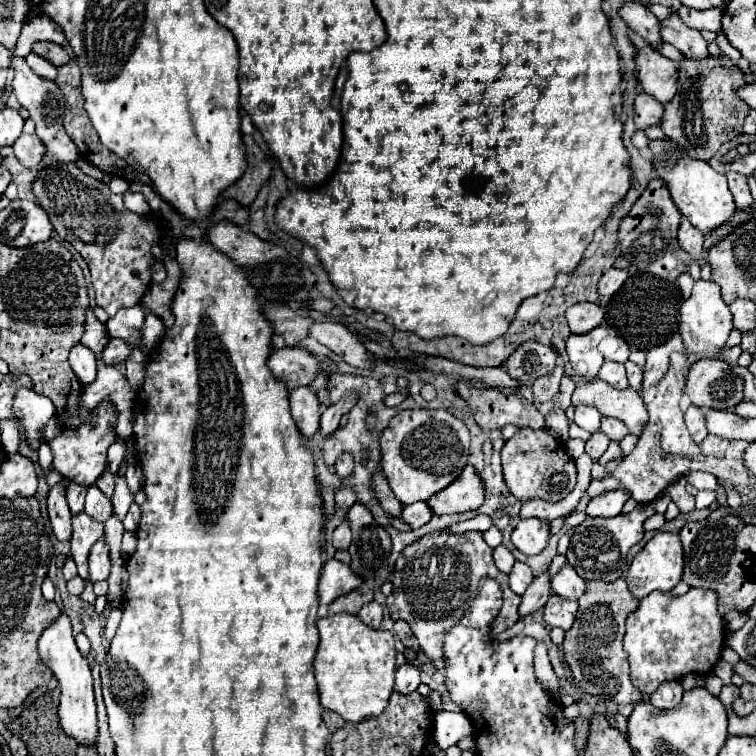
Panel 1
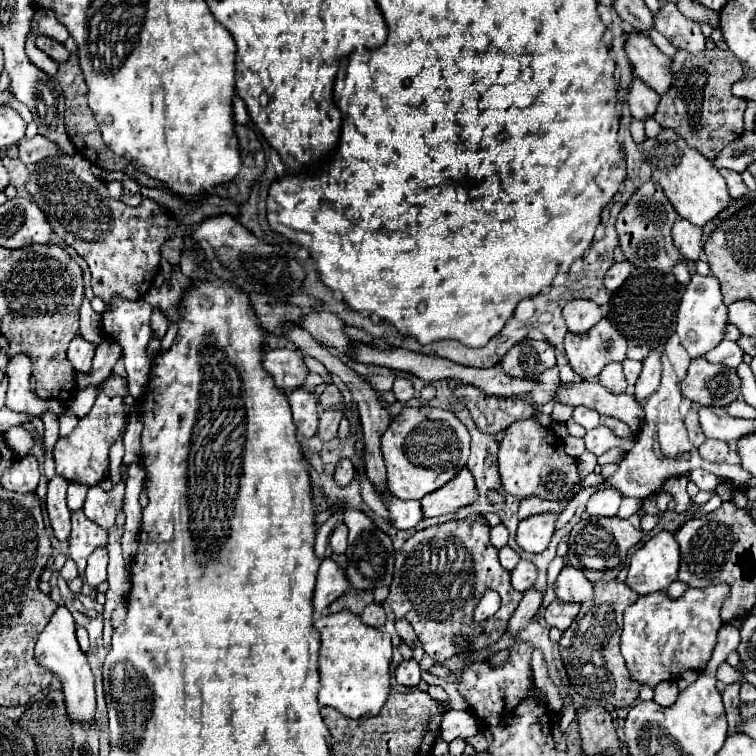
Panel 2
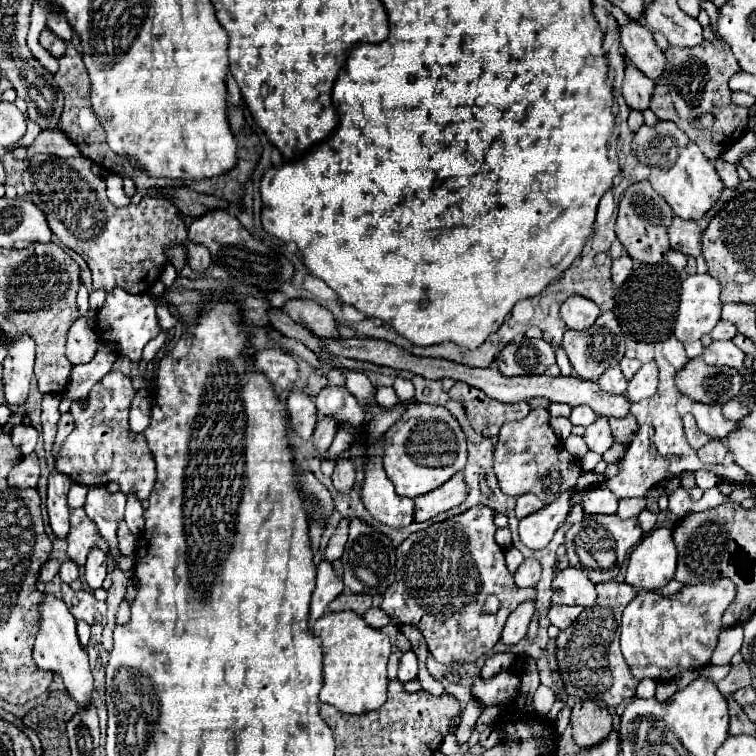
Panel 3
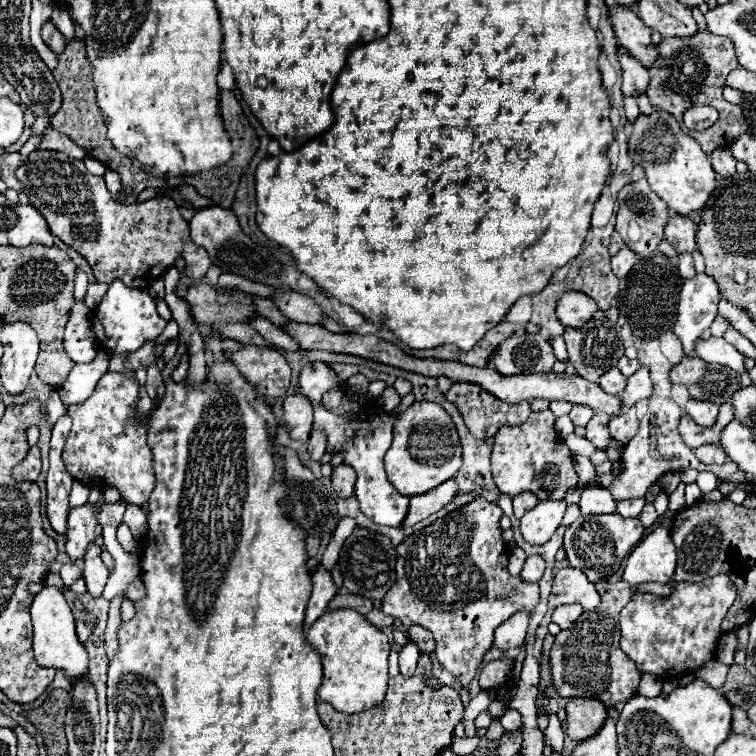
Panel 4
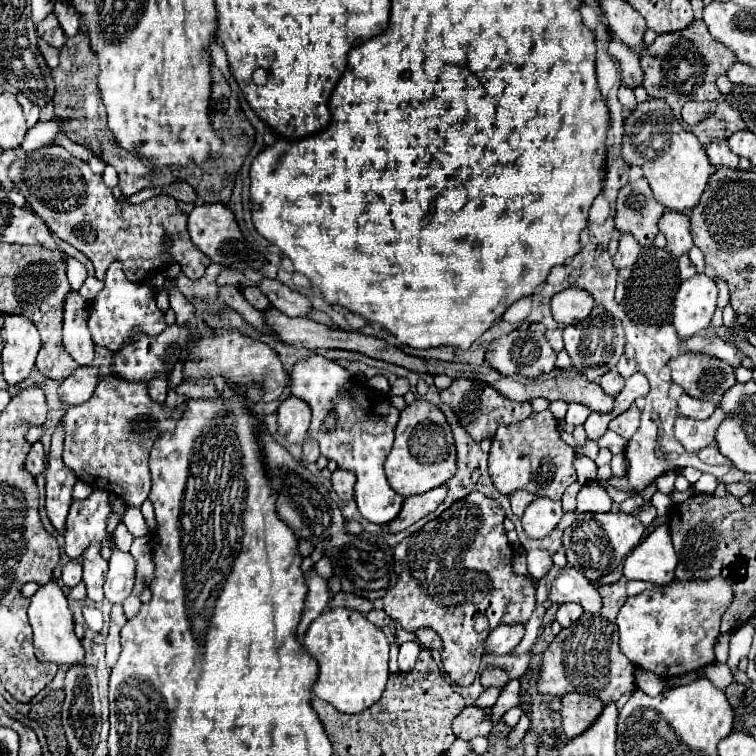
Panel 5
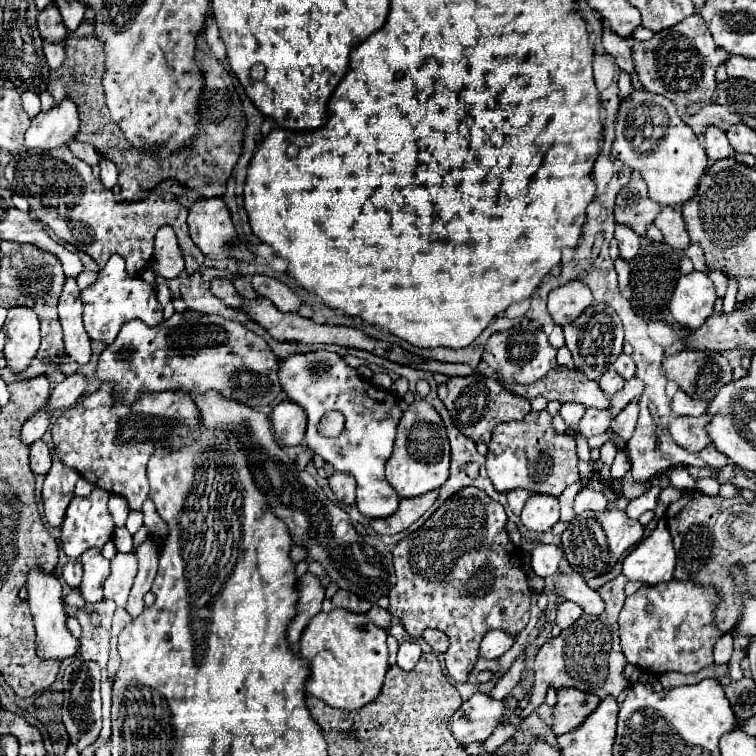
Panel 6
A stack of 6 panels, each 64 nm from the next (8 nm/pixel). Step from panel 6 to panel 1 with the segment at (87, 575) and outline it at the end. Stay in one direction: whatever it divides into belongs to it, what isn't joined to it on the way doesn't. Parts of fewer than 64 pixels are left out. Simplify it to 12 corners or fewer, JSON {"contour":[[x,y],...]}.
{"contour":[[100,538],[90,550],[90,580],[110,574],[110,548]]}

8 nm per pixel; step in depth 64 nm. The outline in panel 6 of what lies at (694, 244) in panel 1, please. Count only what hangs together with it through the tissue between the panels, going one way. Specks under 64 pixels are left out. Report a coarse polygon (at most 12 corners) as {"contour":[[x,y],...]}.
{"contour":[[664,206],[654,220],[664,242],[686,250],[690,238],[680,208]]}

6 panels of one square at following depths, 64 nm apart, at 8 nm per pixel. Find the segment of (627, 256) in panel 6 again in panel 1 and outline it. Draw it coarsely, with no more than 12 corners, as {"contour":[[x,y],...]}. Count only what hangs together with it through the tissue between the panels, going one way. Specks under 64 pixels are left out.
{"contour":[[610,268],[598,282],[600,298],[612,298],[628,270]]}

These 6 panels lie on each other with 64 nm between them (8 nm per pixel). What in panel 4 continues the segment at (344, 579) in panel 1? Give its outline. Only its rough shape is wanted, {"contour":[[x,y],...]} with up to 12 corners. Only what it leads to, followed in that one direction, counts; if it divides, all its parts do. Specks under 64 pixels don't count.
{"contour":[[322,566],[312,574],[304,630],[320,618],[338,586]]}

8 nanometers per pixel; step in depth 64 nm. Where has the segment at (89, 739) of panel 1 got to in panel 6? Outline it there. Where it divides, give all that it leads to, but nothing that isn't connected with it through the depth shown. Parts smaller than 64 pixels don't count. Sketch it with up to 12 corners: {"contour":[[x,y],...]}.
{"contour":[[32,570],[30,614],[36,654],[64,660],[78,654],[66,626],[62,584]]}

